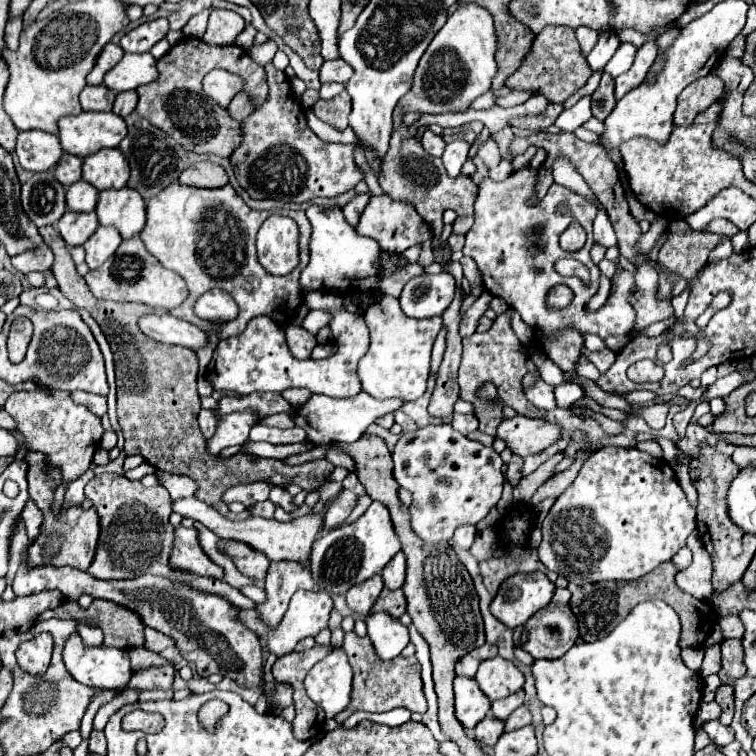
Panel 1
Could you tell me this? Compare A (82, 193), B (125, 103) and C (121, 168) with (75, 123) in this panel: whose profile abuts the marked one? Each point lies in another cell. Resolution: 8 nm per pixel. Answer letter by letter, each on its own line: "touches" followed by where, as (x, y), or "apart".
A: apart
B: touches (117, 114)
C: touches (99, 150)

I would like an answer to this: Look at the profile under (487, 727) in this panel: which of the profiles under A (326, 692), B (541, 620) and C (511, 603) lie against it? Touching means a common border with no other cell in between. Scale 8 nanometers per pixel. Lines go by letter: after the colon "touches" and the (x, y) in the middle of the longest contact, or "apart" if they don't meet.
A: apart
B: apart
C: apart

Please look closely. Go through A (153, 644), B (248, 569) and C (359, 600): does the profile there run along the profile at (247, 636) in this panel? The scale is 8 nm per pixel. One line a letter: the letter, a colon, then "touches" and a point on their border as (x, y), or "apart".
A: touches (163, 634)
B: apart
C: apart

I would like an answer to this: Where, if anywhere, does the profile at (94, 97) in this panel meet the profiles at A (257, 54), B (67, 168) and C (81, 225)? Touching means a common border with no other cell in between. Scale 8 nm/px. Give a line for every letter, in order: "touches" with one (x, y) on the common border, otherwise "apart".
A: apart
B: apart
C: apart

